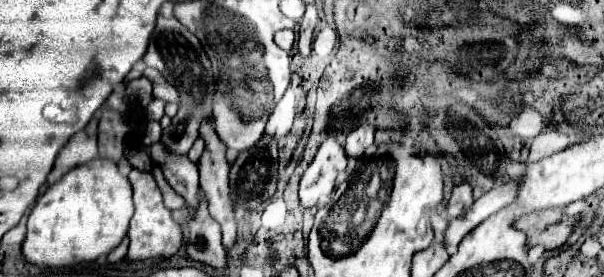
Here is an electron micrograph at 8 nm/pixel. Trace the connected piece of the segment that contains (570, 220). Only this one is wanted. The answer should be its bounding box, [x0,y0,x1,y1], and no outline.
[515,210,579,250]

